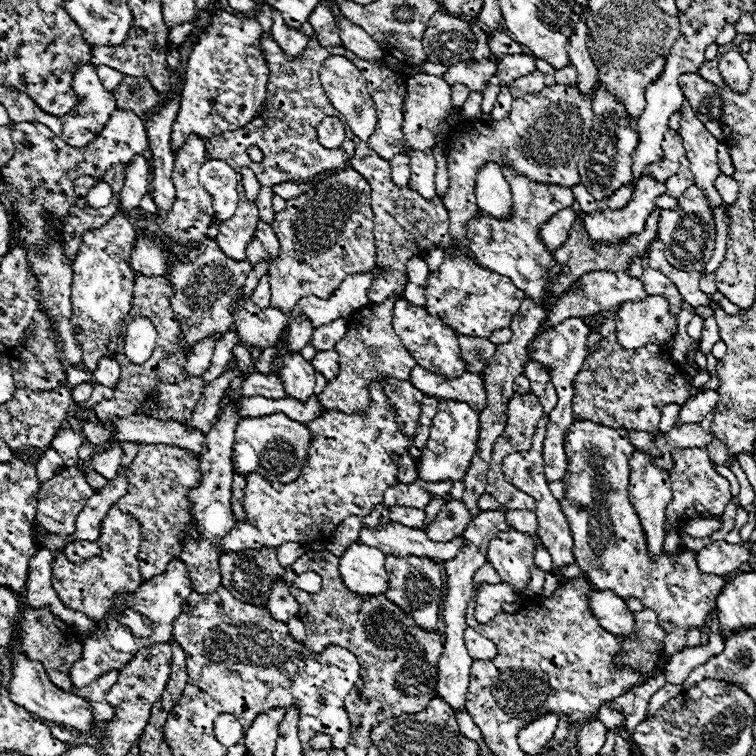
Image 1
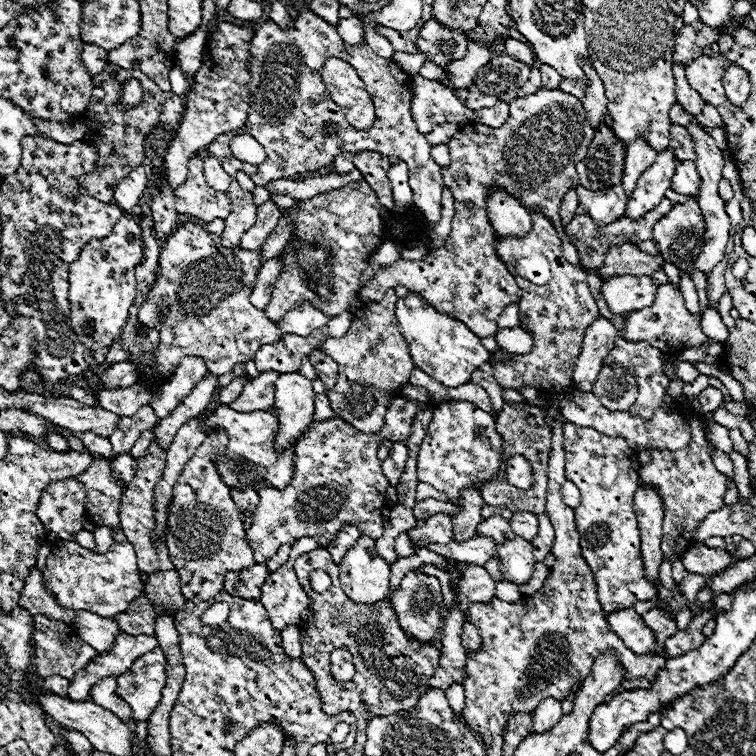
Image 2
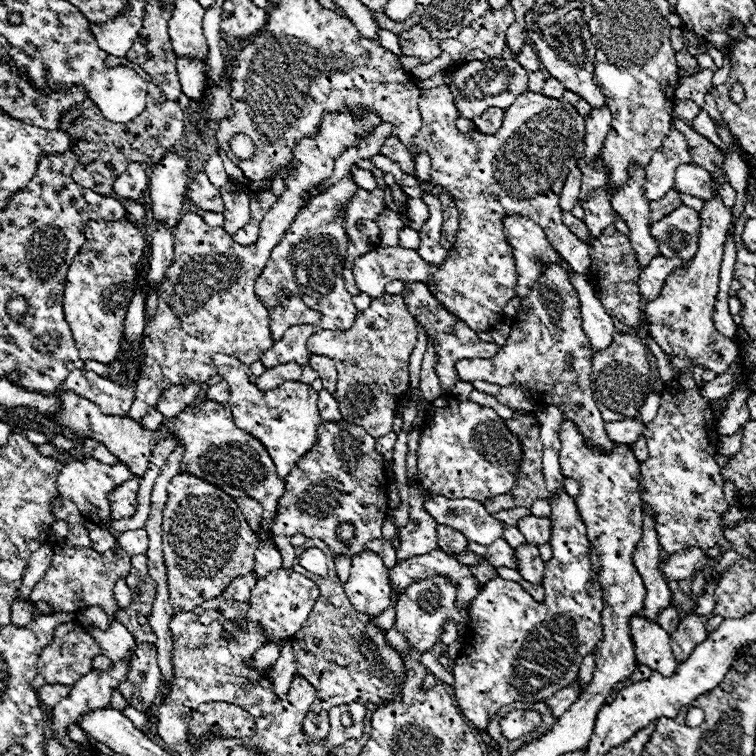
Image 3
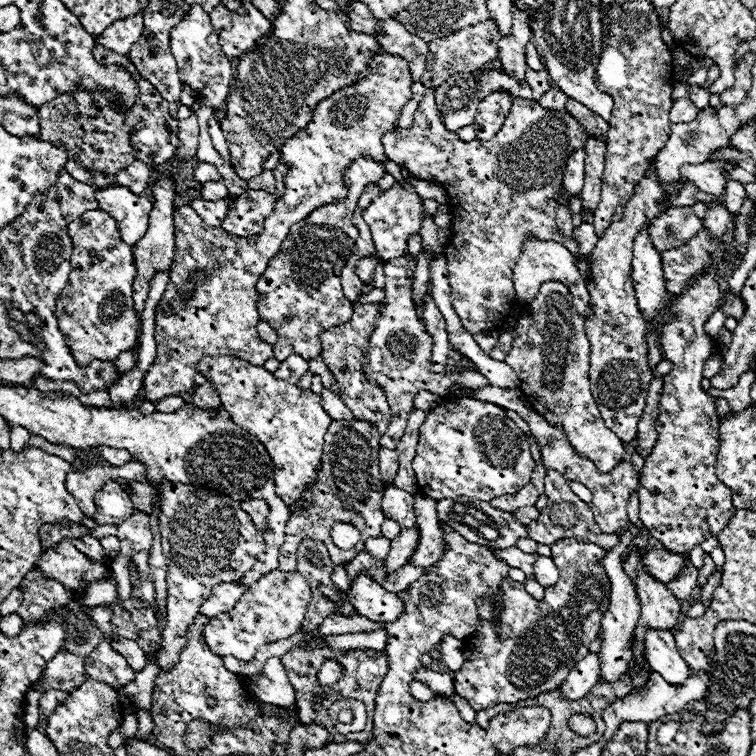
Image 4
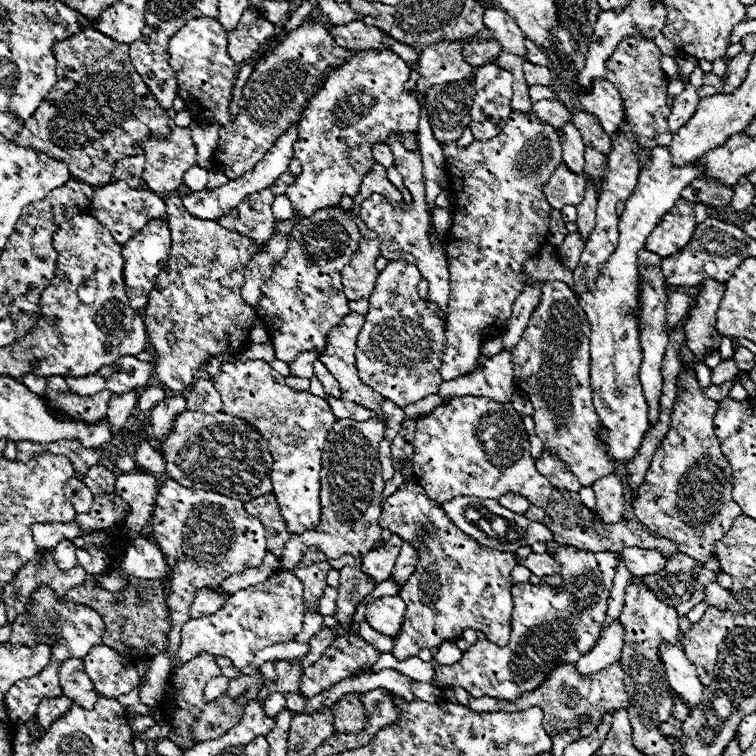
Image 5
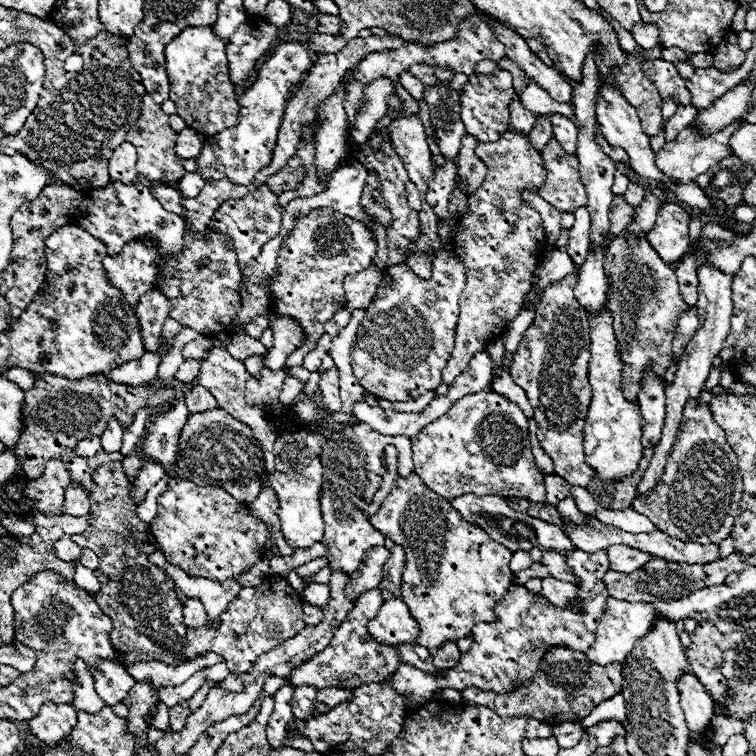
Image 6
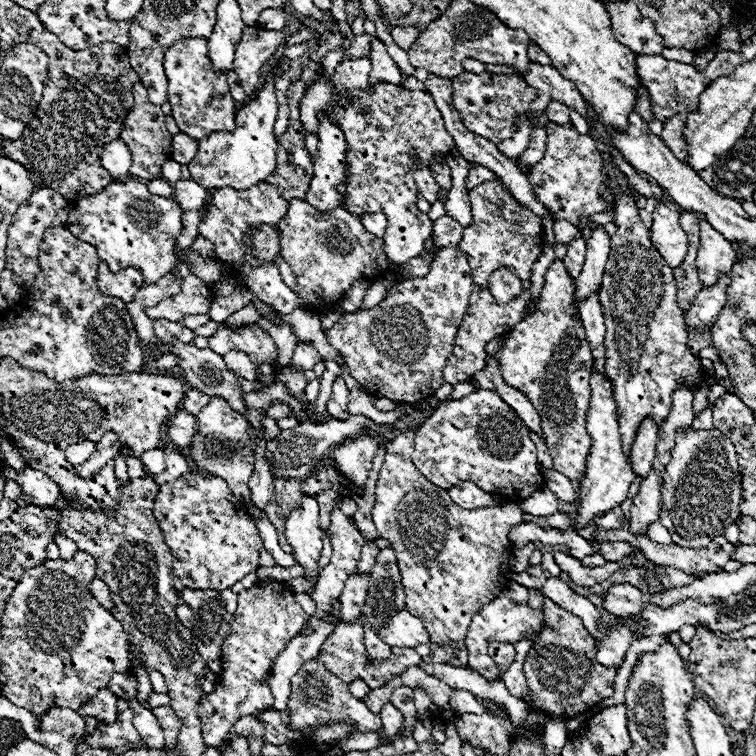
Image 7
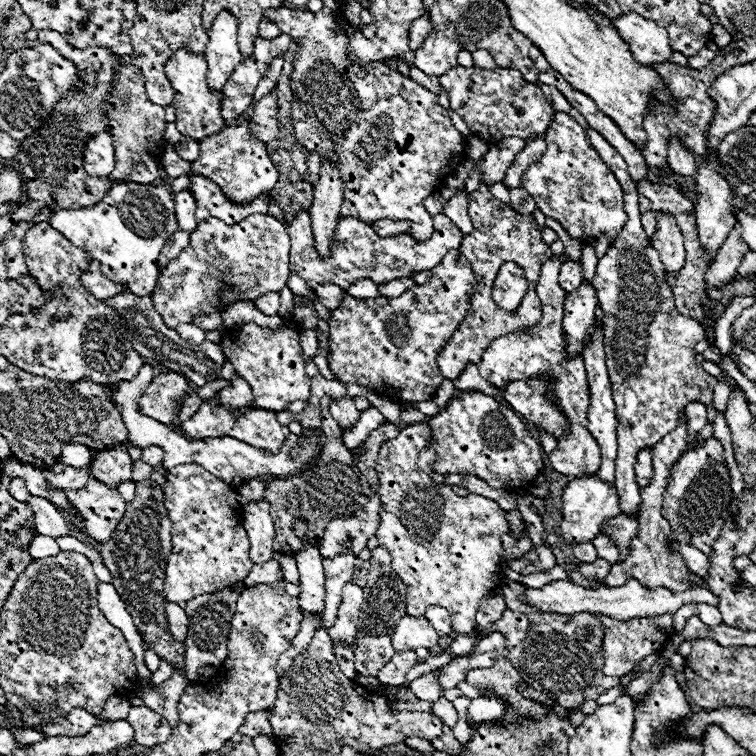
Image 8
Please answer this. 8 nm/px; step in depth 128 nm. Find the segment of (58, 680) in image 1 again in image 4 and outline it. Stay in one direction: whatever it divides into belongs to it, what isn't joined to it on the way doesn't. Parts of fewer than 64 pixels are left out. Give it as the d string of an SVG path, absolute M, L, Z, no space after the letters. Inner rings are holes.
M48 690L40 696L40 712L44 716L50 716L58 704L64 702L64 698L68 698L70 694L64 694L64 690Z

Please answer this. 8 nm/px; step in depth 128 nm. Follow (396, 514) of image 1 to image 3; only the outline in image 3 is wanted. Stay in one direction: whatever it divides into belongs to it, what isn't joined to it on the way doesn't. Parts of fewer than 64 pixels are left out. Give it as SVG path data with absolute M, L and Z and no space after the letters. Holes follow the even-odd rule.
M426 496L424 510L438 524L452 526L460 530L468 540L482 546L488 546L494 540L502 538L502 524L494 520L488 510L476 500L448 500L442 496Z

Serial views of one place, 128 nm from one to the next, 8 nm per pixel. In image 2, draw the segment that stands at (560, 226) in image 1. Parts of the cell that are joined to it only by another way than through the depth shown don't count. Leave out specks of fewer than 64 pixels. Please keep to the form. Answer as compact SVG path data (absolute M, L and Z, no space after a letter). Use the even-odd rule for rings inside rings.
M572 188L570 192L564 194L562 204L560 204L560 222L562 226L566 226L574 216L576 216L576 208L578 208L578 198L576 198L576 190Z

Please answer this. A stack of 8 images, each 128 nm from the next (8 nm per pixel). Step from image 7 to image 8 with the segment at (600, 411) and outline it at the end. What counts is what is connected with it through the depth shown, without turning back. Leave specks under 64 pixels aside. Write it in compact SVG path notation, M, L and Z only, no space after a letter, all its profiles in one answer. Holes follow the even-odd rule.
M598 474L584 476L580 480L572 480L562 494L562 524L560 532L566 544L576 544L576 542L588 542L596 534L600 534L600 526L604 520L614 518L620 514L620 496L614 484L608 484L598 478Z

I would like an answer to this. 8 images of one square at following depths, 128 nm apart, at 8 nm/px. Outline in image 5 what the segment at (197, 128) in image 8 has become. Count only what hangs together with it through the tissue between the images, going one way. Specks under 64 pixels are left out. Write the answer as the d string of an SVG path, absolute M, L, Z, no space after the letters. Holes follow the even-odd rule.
M192 18L168 42L170 64L178 80L178 96L184 98L190 114L202 124L232 124L228 108L236 82L236 64L228 56L226 46L226 30L216 18Z

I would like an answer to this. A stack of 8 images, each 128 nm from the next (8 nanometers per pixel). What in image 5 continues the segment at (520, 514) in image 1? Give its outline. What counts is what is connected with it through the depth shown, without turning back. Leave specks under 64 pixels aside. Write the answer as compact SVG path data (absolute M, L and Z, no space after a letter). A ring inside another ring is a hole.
M552 488L552 502L548 502L548 506L544 508L546 516L542 520L544 526L548 526L548 530L554 530L554 542L556 544L566 544L566 546L576 546L580 550L590 550L590 552L620 552L622 548L628 546L640 546L646 550L658 550L662 554L678 554L678 546L670 540L664 540L660 536L652 536L636 518L632 520L622 520L618 524L604 524L598 520L598 516L588 510L582 502L578 492L564 492L564 490L556 490Z

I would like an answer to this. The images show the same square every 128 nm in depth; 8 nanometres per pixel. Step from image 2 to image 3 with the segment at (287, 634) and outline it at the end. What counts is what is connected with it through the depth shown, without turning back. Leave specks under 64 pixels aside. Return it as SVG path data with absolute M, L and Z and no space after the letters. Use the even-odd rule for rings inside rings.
M284 640L280 656L272 666L272 680L274 680L272 688L278 696L284 696L288 692L294 674L296 674L296 652L292 648L292 642Z

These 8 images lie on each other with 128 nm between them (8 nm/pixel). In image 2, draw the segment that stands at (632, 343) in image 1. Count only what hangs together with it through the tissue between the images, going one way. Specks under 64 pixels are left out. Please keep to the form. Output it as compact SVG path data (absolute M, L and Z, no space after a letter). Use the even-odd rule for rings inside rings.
M670 282L664 286L658 286L654 304L636 312L630 312L624 322L624 338L628 342L650 342L658 350L686 350L686 346L700 346L708 342L704 332L700 330L700 316L694 318L684 308L684 298L680 290L676 290ZM680 344L680 348L678 348Z

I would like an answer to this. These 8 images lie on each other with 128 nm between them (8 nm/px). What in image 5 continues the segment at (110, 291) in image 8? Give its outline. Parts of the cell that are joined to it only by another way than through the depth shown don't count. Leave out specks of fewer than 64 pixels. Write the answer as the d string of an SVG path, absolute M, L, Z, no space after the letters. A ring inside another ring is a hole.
M152 220L140 230L134 240L126 242L122 248L122 256L126 260L124 268L124 284L126 284L126 294L130 298L130 306L134 310L142 310L148 304L148 294L152 286L156 284L156 276L164 268L164 264L170 258L170 248L172 248L172 238L170 238L170 226L164 220Z

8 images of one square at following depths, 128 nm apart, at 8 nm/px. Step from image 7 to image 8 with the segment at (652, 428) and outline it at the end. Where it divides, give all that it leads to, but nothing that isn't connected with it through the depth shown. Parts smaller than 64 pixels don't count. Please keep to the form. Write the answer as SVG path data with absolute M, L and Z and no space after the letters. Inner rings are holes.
M640 450L634 470L636 470L636 482L638 482L638 486L640 486L640 488L642 488L642 486L648 486L650 478L654 476L654 472L652 472L652 454L650 454L650 450Z

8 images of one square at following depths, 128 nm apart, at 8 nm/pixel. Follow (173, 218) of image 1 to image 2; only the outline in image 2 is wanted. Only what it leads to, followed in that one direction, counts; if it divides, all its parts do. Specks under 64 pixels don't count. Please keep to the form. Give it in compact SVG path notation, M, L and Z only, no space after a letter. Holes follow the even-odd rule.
M194 154L188 164L188 178L176 188L178 214L198 218L198 222L212 222L214 218L226 218L230 214L230 200L224 192L212 190L204 180L202 158Z

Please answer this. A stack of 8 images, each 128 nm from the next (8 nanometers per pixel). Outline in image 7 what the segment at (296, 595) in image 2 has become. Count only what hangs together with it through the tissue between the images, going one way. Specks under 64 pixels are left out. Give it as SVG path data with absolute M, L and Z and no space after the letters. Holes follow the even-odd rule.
M256 582L254 588L242 590L238 608L230 624L230 634L222 642L222 674L216 690L200 700L198 718L202 722L202 738L206 746L220 746L228 730L242 718L256 710L272 706L272 692L260 680L268 674L274 658L306 624L304 610L294 602L294 594L284 584Z

